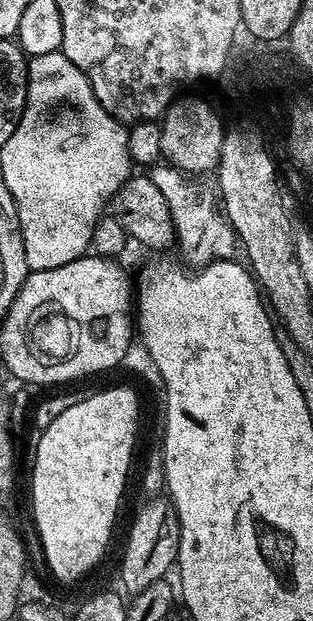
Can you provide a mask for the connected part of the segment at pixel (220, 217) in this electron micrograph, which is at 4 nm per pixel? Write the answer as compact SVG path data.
M164 161L152 164L147 174L151 181L155 181L155 185L159 185L159 193L167 197L167 205L173 218L175 243L178 248L181 246L181 255L190 268L200 269L217 259L233 259L236 251L238 254L239 240L235 229L229 223L218 196L212 190L200 191L195 184L189 183L193 181L188 174L178 171Z

